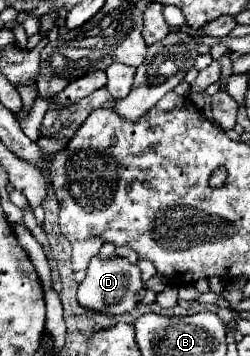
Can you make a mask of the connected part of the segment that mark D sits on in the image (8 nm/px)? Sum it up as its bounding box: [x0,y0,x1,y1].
[78,256,144,312]

